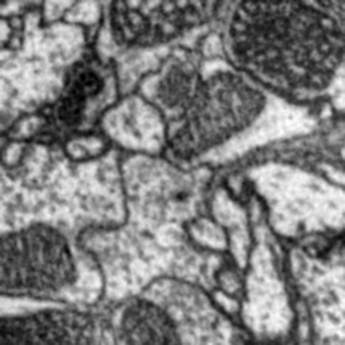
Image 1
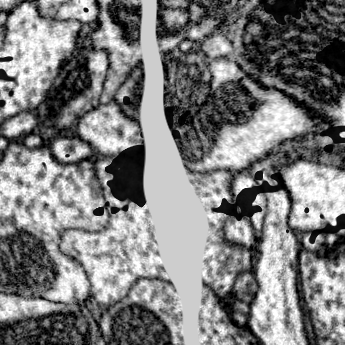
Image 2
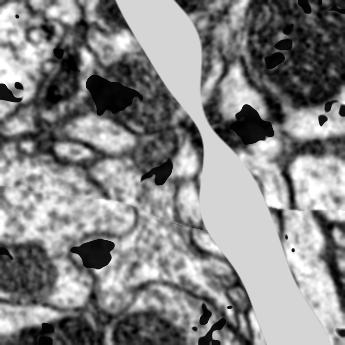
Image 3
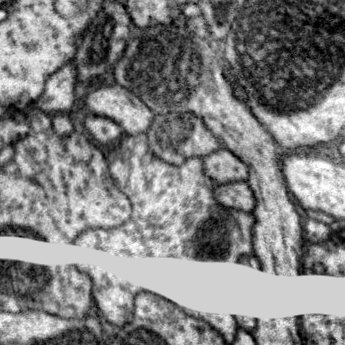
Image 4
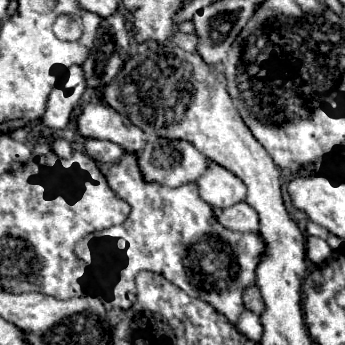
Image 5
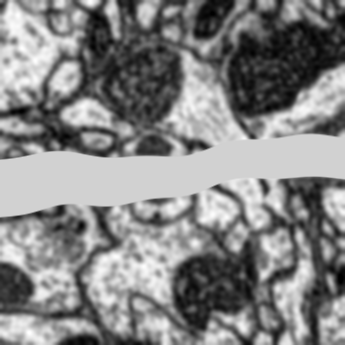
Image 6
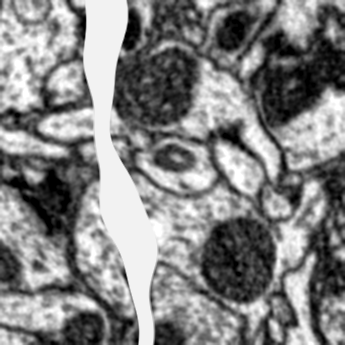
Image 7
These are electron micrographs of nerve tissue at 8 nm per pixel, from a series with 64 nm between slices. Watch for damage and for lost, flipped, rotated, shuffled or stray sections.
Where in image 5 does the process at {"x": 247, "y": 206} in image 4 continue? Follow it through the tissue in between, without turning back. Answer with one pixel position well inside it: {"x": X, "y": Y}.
{"x": 241, "y": 218}

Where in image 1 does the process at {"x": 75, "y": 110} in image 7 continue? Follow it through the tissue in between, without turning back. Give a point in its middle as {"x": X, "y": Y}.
{"x": 133, "y": 125}

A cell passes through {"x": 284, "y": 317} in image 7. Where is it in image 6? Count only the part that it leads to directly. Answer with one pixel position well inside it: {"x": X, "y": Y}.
{"x": 268, "y": 319}

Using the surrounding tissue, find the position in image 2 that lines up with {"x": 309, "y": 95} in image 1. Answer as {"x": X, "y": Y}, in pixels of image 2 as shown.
{"x": 337, "y": 92}

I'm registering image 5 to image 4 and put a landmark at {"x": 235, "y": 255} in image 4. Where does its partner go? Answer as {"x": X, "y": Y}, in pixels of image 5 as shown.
{"x": 232, "y": 282}

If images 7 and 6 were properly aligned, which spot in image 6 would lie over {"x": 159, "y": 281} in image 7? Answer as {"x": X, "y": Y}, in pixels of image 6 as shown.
{"x": 140, "y": 310}

